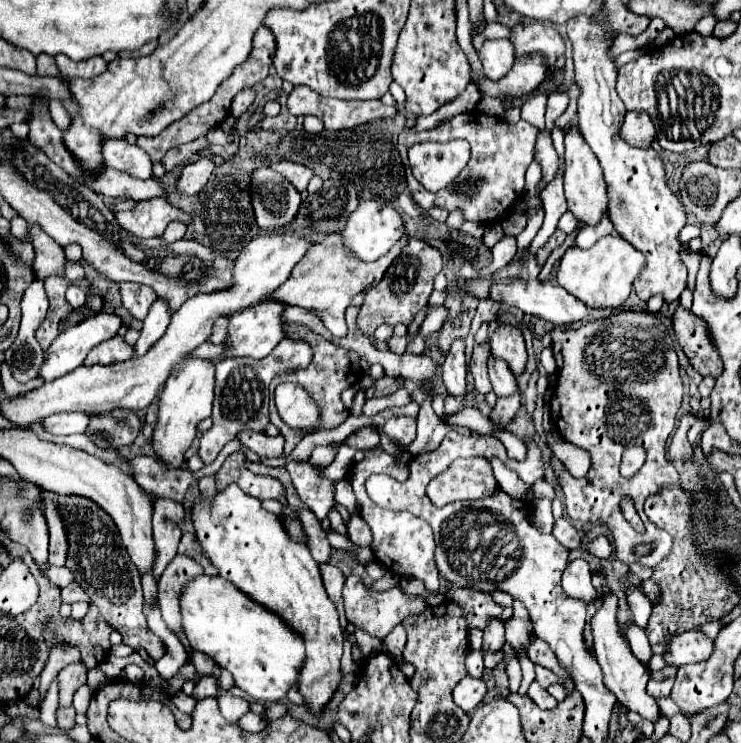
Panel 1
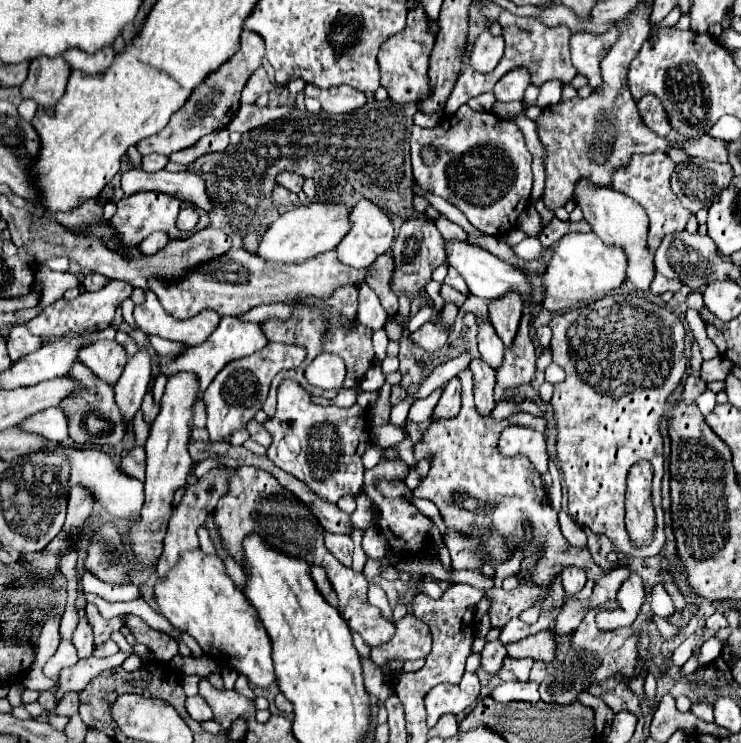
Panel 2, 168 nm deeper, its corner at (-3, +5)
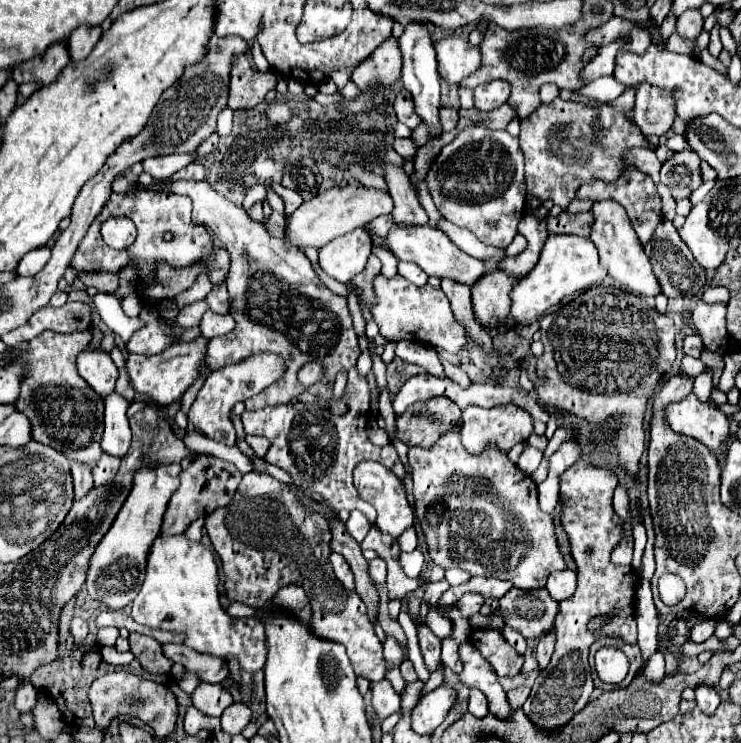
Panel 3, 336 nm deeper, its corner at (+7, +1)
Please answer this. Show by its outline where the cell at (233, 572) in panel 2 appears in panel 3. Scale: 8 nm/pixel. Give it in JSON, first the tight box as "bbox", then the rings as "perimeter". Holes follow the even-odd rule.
{"bbox":[227,602,257,619],"perimeter":[[[231,602],[227,608],[227,611],[231,617],[238,619],[240,617],[252,617],[255,615],[257,610],[240,602]]]}

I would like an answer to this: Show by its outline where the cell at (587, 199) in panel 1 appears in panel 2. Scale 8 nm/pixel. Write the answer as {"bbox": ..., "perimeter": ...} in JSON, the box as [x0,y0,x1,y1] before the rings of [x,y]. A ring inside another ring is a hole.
{"bbox":[576,181,656,293],"perimeter":[[[580,181],[576,185],[576,203],[582,207],[584,219],[592,225],[594,233],[606,245],[620,247],[626,253],[626,257],[628,257],[626,279],[632,281],[636,289],[646,293],[650,289],[650,283],[652,283],[654,275],[656,275],[656,269],[654,269],[654,255],[650,253],[650,249],[646,245],[648,215],[640,207],[640,203],[636,203],[634,199],[630,199],[626,195],[620,195],[618,191],[612,191],[610,187],[600,187],[600,185],[594,185],[594,183],[584,183],[584,181]]]}

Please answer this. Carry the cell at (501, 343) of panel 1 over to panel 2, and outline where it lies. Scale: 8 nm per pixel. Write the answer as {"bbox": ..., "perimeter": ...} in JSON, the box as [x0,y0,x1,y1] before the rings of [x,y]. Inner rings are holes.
{"bbox":[488,291,522,347],"perimeter":[[[510,291],[510,293],[490,301],[488,315],[490,315],[490,323],[496,329],[498,337],[504,341],[506,347],[510,347],[514,337],[516,337],[518,323],[520,323],[520,317],[522,317],[522,297],[520,297],[520,293]]]}

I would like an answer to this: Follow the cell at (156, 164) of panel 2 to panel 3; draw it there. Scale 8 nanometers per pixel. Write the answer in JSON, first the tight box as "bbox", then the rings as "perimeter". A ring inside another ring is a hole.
{"bbox":[142,153,194,179],"perimeter":[[[192,153],[188,155],[166,155],[166,157],[152,157],[152,159],[144,159],[142,167],[148,175],[152,175],[154,179],[168,179],[174,175],[174,171],[186,167],[188,163],[192,163],[194,157]]]}

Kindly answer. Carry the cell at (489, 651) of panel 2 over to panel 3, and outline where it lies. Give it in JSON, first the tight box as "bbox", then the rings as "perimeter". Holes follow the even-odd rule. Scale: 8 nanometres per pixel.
{"bbox":[460,641,512,717],"perimeter":[[[466,641],[460,645],[460,659],[464,663],[460,681],[466,683],[468,687],[480,689],[488,697],[490,713],[508,717],[512,711],[506,699],[506,693],[498,683],[498,675],[494,675],[494,669],[486,663],[486,659],[482,659],[482,653],[470,641]]]}

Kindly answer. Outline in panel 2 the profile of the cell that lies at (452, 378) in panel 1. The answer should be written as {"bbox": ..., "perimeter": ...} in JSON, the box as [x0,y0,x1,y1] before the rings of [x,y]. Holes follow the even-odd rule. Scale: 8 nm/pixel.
{"bbox":[432,377,460,421],"perimeter":[[[454,377],[448,381],[448,387],[444,389],[438,405],[432,411],[432,421],[438,419],[450,419],[454,415],[458,415],[460,411],[460,381]]]}

